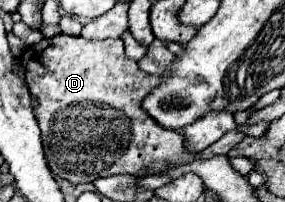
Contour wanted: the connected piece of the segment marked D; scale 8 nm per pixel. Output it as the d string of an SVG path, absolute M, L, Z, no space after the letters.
M58 34L28 46L18 58L24 70L30 96L38 100L36 118L42 130L42 146L50 170L72 184L88 184L112 174L144 172L156 160L178 160L182 156L196 156L186 152L178 130L158 128L158 124L140 108L140 100L160 84L160 76L146 74L138 64L124 54L122 40L86 40L82 36Z

